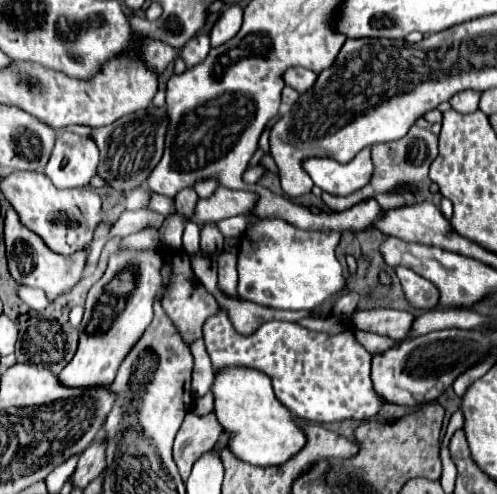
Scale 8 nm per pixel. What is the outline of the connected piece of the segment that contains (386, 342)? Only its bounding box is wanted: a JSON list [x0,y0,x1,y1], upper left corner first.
[355,331,395,353]

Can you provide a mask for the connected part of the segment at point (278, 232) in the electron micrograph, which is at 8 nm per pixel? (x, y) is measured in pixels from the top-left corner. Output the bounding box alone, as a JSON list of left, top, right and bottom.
[239,219,345,309]

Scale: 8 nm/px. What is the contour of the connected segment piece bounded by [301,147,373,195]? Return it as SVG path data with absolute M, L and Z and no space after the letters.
M367 147L361 149L361 153L357 153L357 157L353 157L349 163L339 163L325 157L309 157L301 165L315 185L333 195L349 195L365 187L373 173L373 163Z

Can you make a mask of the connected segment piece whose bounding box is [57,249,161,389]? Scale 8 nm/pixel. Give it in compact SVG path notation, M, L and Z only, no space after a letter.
M157 249L139 253L139 251L119 251L109 257L109 267L105 275L91 287L85 315L79 325L79 347L75 357L69 361L69 365L59 373L59 383L71 389L95 389L95 387L109 387L115 379L117 365L125 359L125 353L133 349L133 345L139 341L141 333L149 327L153 319L153 301L161 289L161 255Z

